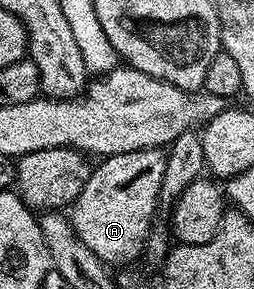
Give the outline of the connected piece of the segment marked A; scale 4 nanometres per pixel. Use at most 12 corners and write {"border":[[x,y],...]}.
{"border":[[167,151],[94,164],[69,211],[102,263],[148,246]]}

